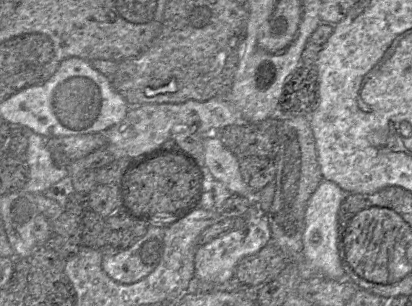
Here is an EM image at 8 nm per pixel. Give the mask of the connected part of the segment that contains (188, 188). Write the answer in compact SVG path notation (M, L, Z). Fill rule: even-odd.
M164 152L132 167L123 180L121 193L123 204L140 214L182 209L198 194L200 188L201 178L195 166L182 155Z

